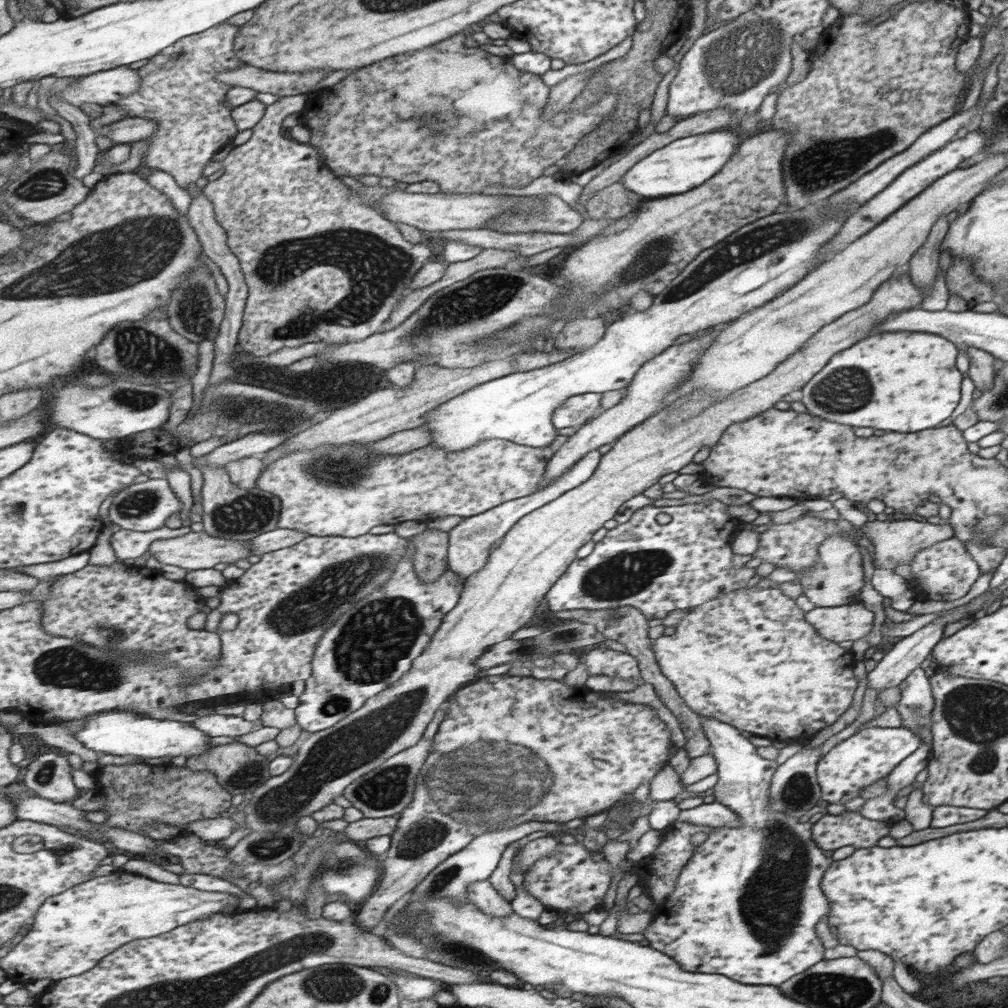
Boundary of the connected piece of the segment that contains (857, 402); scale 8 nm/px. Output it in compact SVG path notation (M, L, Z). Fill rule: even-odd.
M876 334L843 352L832 357L826 368L803 386L801 402L811 415L842 426L920 432L950 418L958 406L960 384L964 378L956 368L958 348L938 334ZM858 370L864 374L858 376Z

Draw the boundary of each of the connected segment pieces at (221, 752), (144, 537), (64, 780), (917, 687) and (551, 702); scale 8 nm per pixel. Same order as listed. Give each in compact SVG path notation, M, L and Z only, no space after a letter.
M235 741L212 747L204 754L194 755L188 758L186 765L196 772L212 771L218 775L219 781L224 785L224 788L227 788L232 794L236 795L248 794L248 792L255 793L259 788L262 788L262 785L273 777L271 773L272 761L272 756L260 754L256 747Z
M170 526L160 530L146 532L121 529L112 536L110 543L115 549L116 556L121 561L128 560L128 558L137 560L137 558L142 558L148 550L151 550L151 546L156 541L178 538L188 535L191 532L190 527L172 529Z
M55 751L38 756L25 770L23 784L33 794L72 803L80 798L83 791L76 786L68 754L58 755Z
M922 668L912 671L900 688L900 701L897 705L898 714L903 726L919 735L919 728L931 728L931 714L935 707L932 687L926 672Z
M481 676L471 685L466 685L460 689L449 703L438 731L433 737L432 753L427 760L427 764L418 783L415 786L413 799L410 804L401 812L397 820L397 829L391 834L391 847L386 851L387 860L384 861L384 877L377 885L375 892L372 892L368 902L364 902L362 910L355 917L352 917L359 927L366 929L368 932L378 930L381 922L391 910L395 908L402 899L404 899L424 878L438 868L448 857L466 849L476 837L488 832L489 830L499 830L500 828L512 828L519 824L530 821L552 825L565 823L575 818L592 818L594 815L605 813L610 808L614 808L617 802L633 794L634 790L644 784L651 782L652 778L667 765L671 758L671 753L675 748L670 739L672 732L668 729L668 724L662 721L656 713L656 709L648 704L638 704L615 699L605 694L605 692L596 692L587 689L585 686L569 685L564 679L540 679L531 676Z

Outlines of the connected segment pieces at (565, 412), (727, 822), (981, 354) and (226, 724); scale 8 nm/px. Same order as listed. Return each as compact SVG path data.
M580 394L568 398L563 406L555 411L554 426L556 429L568 427L580 428L584 423L591 422L600 412L601 394Z
M716 801L708 804L702 803L698 807L681 810L676 821L691 822L695 825L711 826L712 828L741 825L739 816L733 813L733 810Z
M964 347L970 363L966 374L973 380L976 393L990 391L996 373L995 356L980 349L976 350L974 347Z
M210 714L191 722L210 736L244 736L254 732L254 721L246 720L242 716L228 716L224 714Z

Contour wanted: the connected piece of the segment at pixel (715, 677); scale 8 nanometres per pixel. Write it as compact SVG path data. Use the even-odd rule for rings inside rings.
M778 584L730 590L718 598L689 609L689 613L677 624L672 635L661 635L651 640L651 649L654 651L662 674L673 682L678 694L699 718L715 718L735 726L738 730L764 736L778 744L797 741L805 743L809 741L808 737L820 734L820 730L832 730L832 726L836 726L836 722L840 722L840 718L844 718L844 714L848 714L852 706L856 706L856 694L860 694L860 674L856 674L858 660L855 651L844 649L844 646L840 646L840 642L832 642L820 635L814 625L808 621L806 614L807 611L798 605L796 598L792 598L792 594L784 594L784 590L781 590Z

